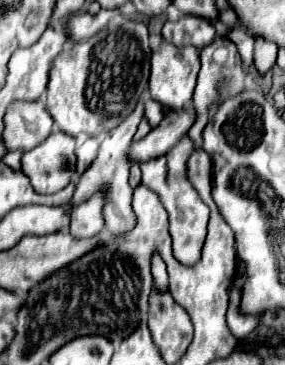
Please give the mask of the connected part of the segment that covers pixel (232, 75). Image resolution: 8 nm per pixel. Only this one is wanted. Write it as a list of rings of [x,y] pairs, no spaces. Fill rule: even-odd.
[[[215,38],[215,42],[211,42],[209,46],[205,46],[201,50],[201,70],[199,70],[197,86],[193,92],[193,108],[199,118],[195,120],[195,124],[189,130],[189,136],[193,138],[197,148],[201,146],[201,132],[209,120],[209,114],[215,108],[213,104],[219,104],[225,98],[233,98],[233,96],[241,94],[245,90],[245,76],[247,76],[247,72],[243,70],[243,60],[241,60],[233,42],[223,40],[223,38]]]

